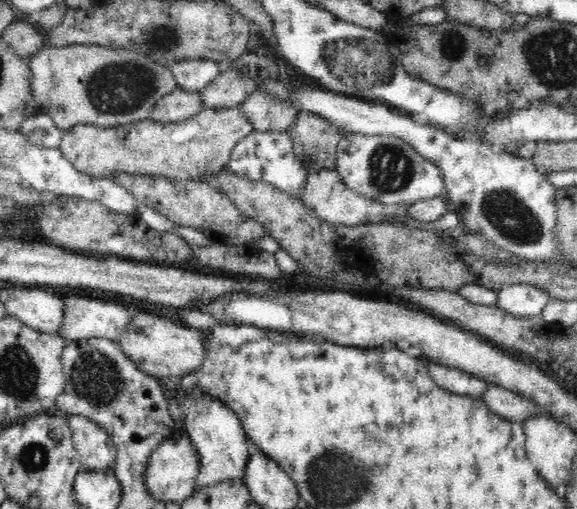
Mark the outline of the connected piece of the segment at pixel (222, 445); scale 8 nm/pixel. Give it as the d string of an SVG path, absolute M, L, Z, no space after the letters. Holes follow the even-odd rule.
M202 393L196 398L198 398L196 412L194 410L192 412L186 411L185 415L187 434L198 453L198 459L200 459L200 472L196 476L194 491L222 481L243 481L250 453L247 443L248 437L238 415L226 403L210 394ZM202 400L204 401L204 412L200 412Z

